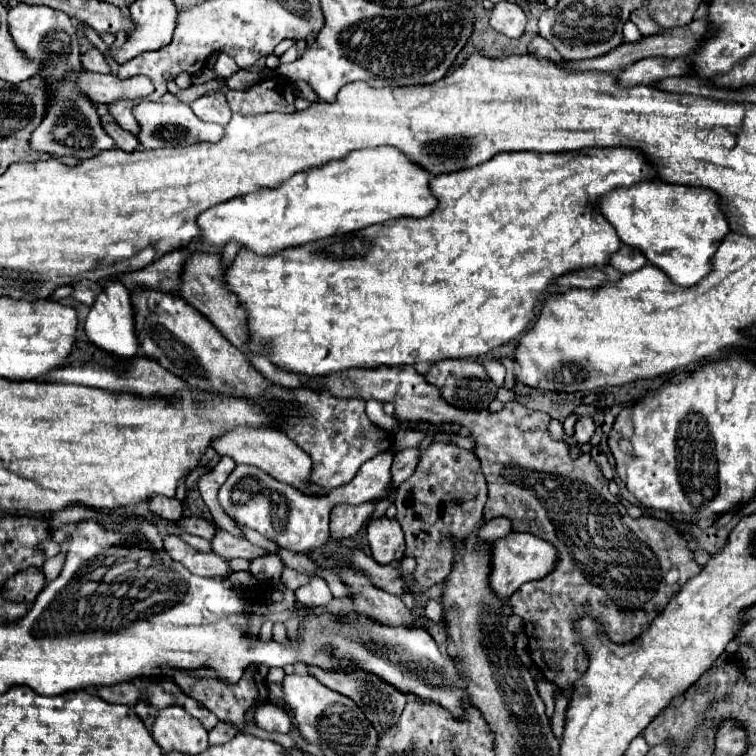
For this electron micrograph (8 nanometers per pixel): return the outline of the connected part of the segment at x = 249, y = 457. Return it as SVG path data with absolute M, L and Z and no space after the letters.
M237 427L229 435L223 435L221 439L217 439L217 443L213 443L213 449L219 455L229 455L231 459L235 459L237 465L259 467L261 471L269 473L271 477L293 485L293 487L301 489L303 493L307 493L307 489L311 485L313 459L309 457L309 453L305 453L301 447L297 447L297 443L293 443L283 431Z

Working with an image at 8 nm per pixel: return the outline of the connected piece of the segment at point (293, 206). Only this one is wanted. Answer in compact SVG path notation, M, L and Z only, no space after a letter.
M373 147L373 149L353 151L349 157L327 163L325 167L301 171L293 175L293 179L287 179L277 189L257 191L219 203L197 217L197 227L201 233L199 239L207 241L213 247L225 247L229 241L237 241L241 247L257 255L279 255L291 247L301 247L305 243L313 243L325 237L359 231L389 219L425 217L433 211L435 205L437 201L429 193L427 171L421 171L417 163L405 159L405 155L401 155L401 151L397 151L395 147Z

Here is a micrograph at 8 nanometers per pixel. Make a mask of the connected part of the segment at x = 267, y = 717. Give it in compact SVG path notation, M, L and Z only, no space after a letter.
M265 703L257 709L257 727L273 733L287 733L289 727L291 727L291 721L289 721L289 715L279 709L277 705L273 703Z

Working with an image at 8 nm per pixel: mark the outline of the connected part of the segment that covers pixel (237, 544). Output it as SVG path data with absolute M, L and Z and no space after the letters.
M219 529L215 533L215 537L211 539L211 547L217 555L225 557L225 559L231 559L231 557L241 557L241 559L255 559L255 557L261 557L265 553L269 553L267 549L261 549L261 547L255 547L251 545L247 539L241 539L241 537L235 537L223 529Z

